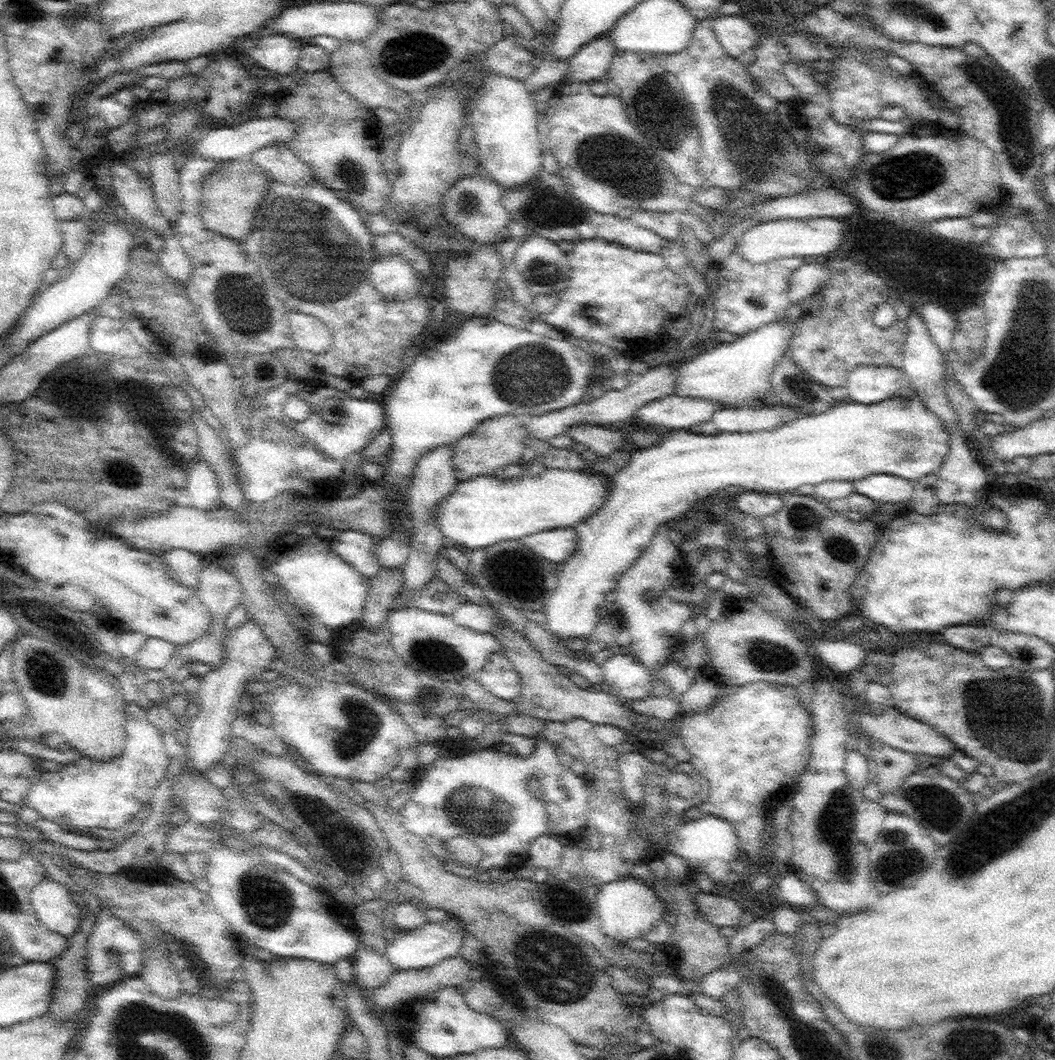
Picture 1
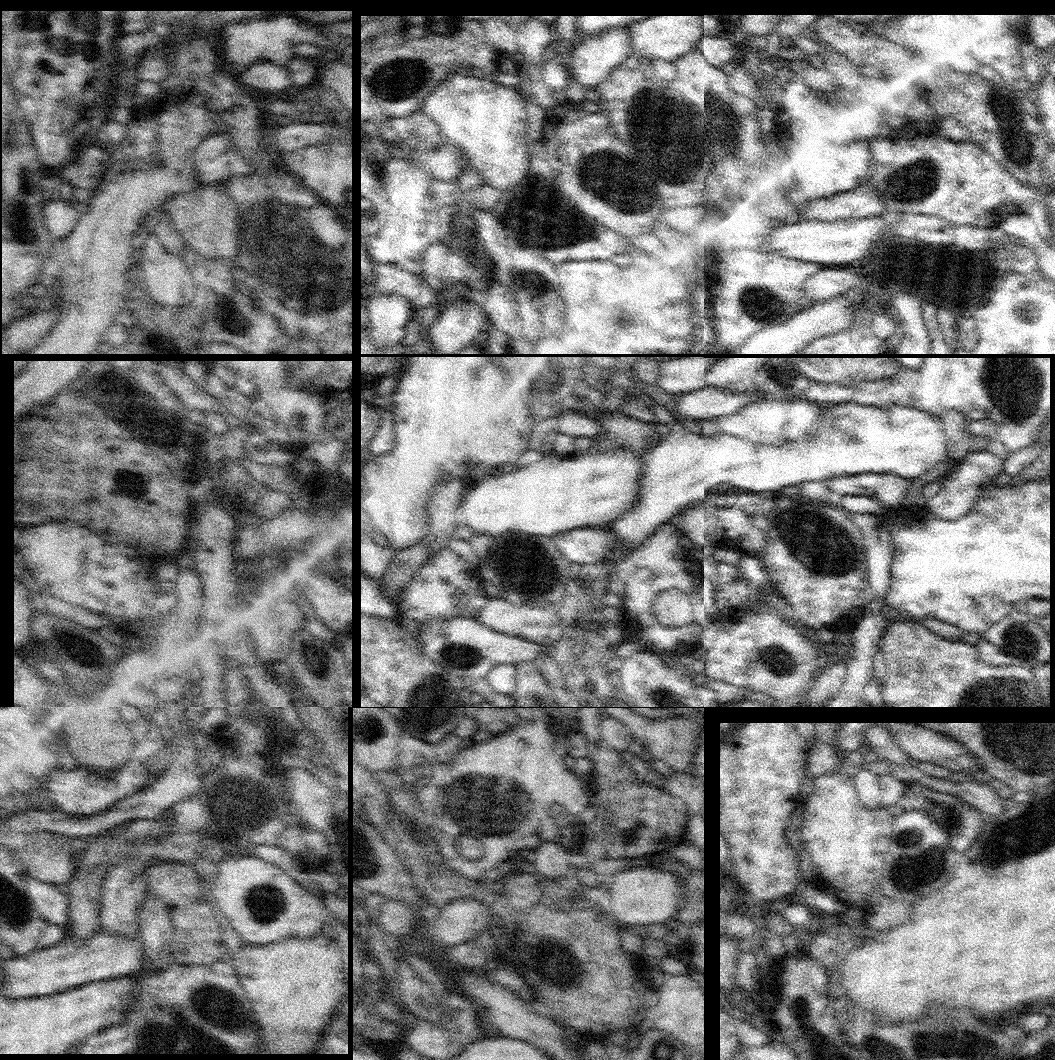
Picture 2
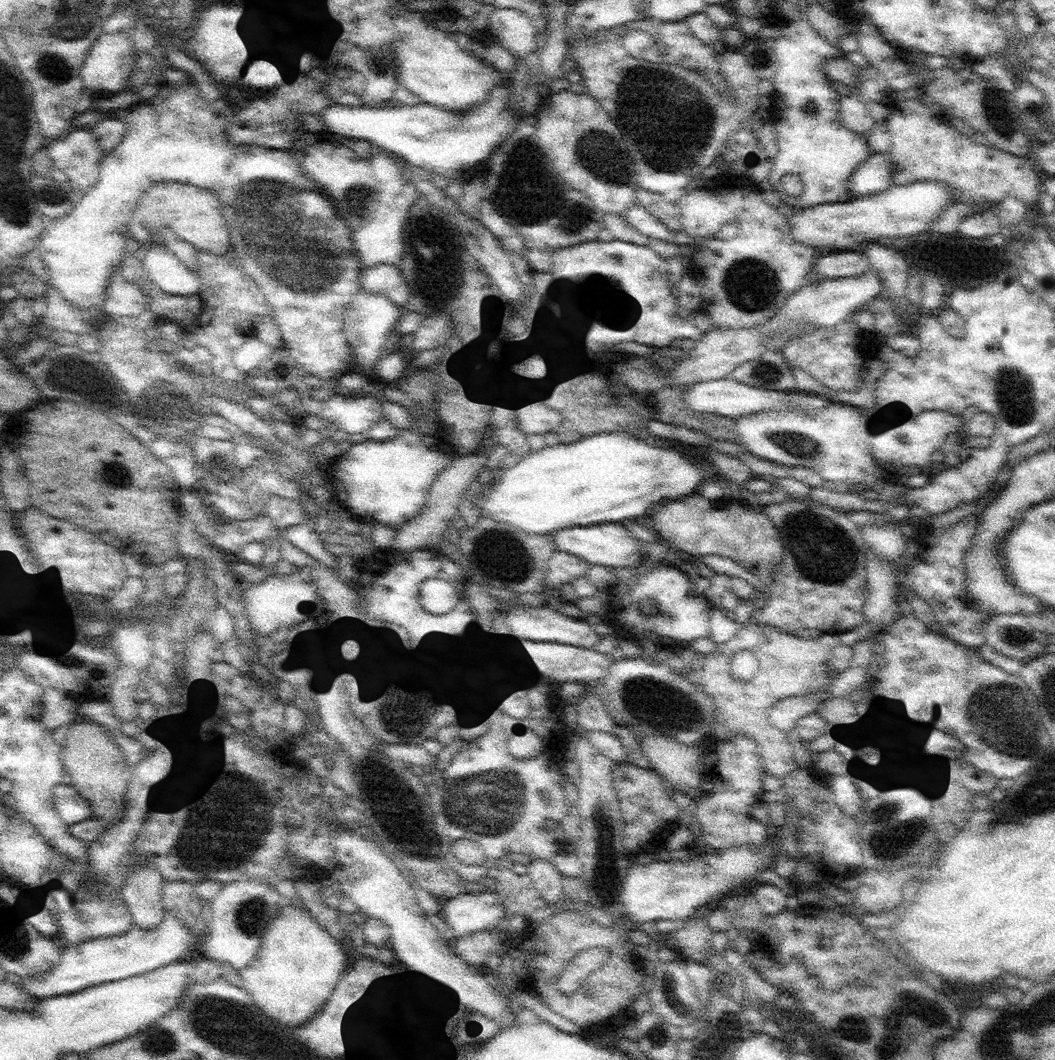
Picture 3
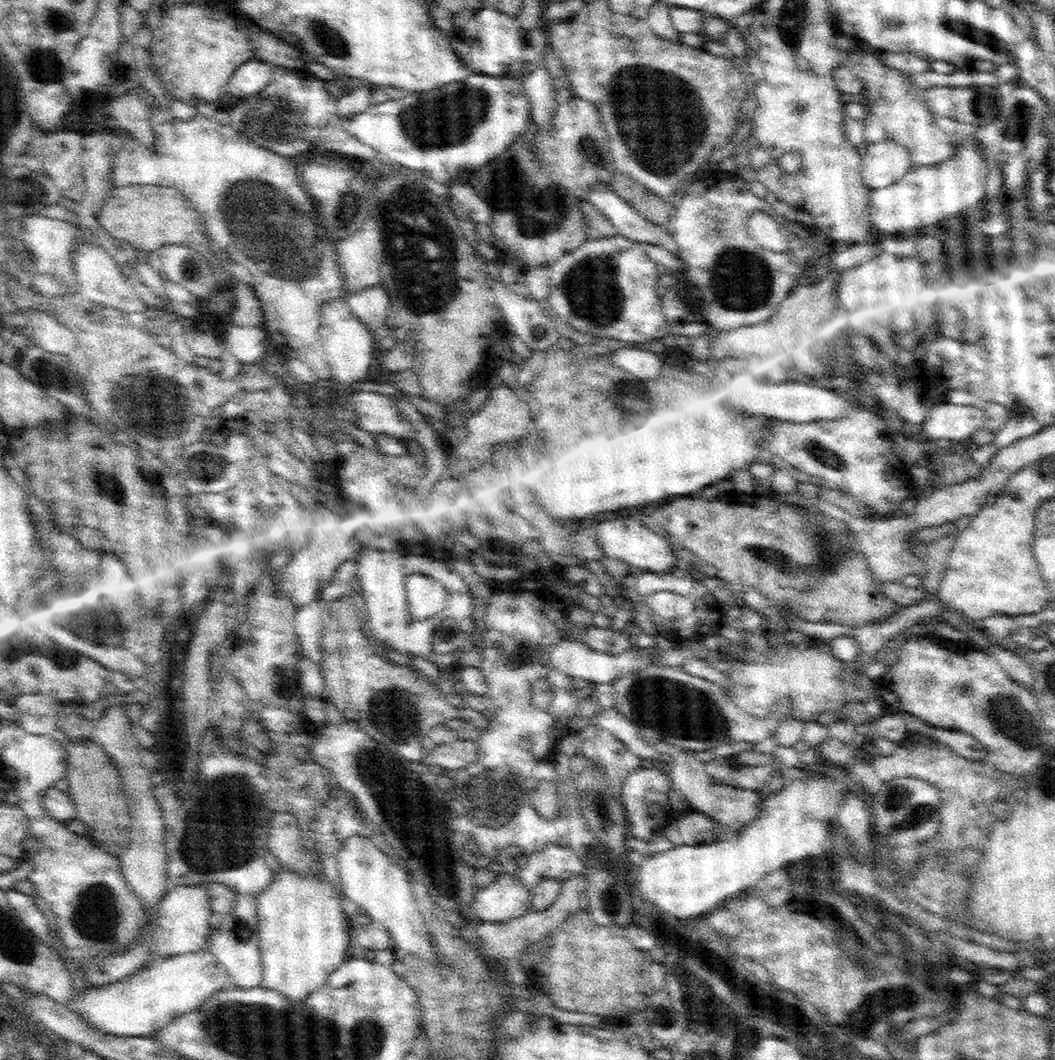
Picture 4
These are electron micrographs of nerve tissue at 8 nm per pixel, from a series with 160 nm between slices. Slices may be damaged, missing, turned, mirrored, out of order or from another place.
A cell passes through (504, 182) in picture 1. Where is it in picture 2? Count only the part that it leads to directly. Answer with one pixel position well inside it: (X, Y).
(489, 120)

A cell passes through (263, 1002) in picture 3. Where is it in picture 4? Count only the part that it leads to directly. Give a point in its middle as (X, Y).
(305, 936)

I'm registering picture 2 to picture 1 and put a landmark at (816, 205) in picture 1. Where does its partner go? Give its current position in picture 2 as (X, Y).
(821, 216)

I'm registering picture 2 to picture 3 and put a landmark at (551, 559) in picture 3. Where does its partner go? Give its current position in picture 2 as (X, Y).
(565, 559)

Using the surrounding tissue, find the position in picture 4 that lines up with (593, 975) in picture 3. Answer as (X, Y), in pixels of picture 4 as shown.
(599, 973)

